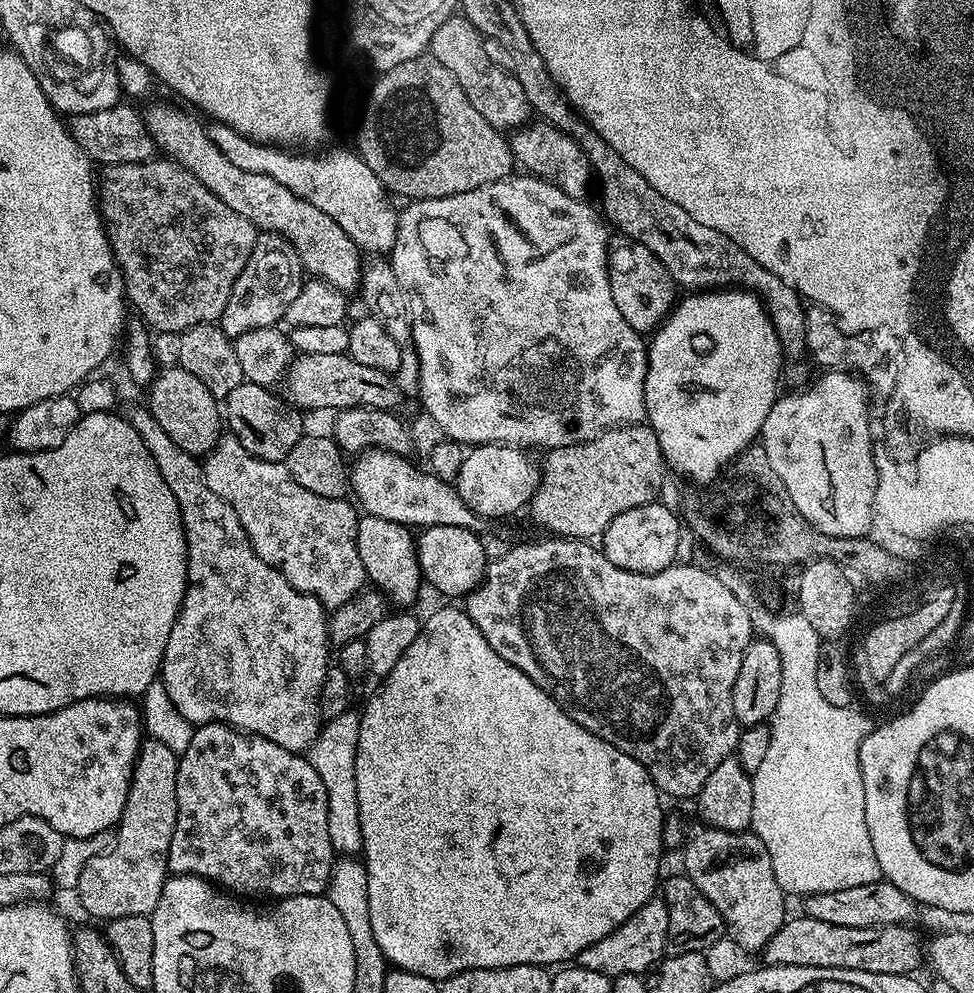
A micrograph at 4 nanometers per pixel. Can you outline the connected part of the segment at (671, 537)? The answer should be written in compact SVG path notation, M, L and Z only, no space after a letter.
M653 502L634 506L634 510L626 510L622 514L618 514L618 518L614 518L614 522L610 522L610 526L606 526L602 537L602 551L606 558L610 558L610 562L614 562L614 566L631 572L661 572L669 568L671 564L677 563L676 551L680 548L682 520L677 513L675 516L666 505L660 503Z

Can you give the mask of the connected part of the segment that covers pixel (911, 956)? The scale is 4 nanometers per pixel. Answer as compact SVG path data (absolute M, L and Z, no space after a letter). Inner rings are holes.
M799 914L785 919L784 924L766 942L762 950L763 963L771 966L814 966L815 968L841 968L842 970L866 970L870 974L894 974L906 976L915 973L922 964L922 940L916 937L915 927L907 924L891 924L877 928L854 926L830 926L830 922L818 922Z

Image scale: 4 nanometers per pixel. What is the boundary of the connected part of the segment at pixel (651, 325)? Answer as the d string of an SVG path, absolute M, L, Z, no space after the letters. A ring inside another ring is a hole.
M617 235L611 241L608 249L608 278L610 280L610 294L614 296L614 306L618 306L618 314L630 322L632 329L641 334L651 334L664 323L668 313L672 311L678 299L678 285L672 275L642 246L642 242L634 242L628 236Z

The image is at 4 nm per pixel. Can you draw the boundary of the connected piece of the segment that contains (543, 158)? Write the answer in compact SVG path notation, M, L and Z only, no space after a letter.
M547 122L525 123L515 129L509 137L509 148L513 161L529 175L549 180L575 200L585 199L588 184L592 182L592 171L580 144L569 134Z

